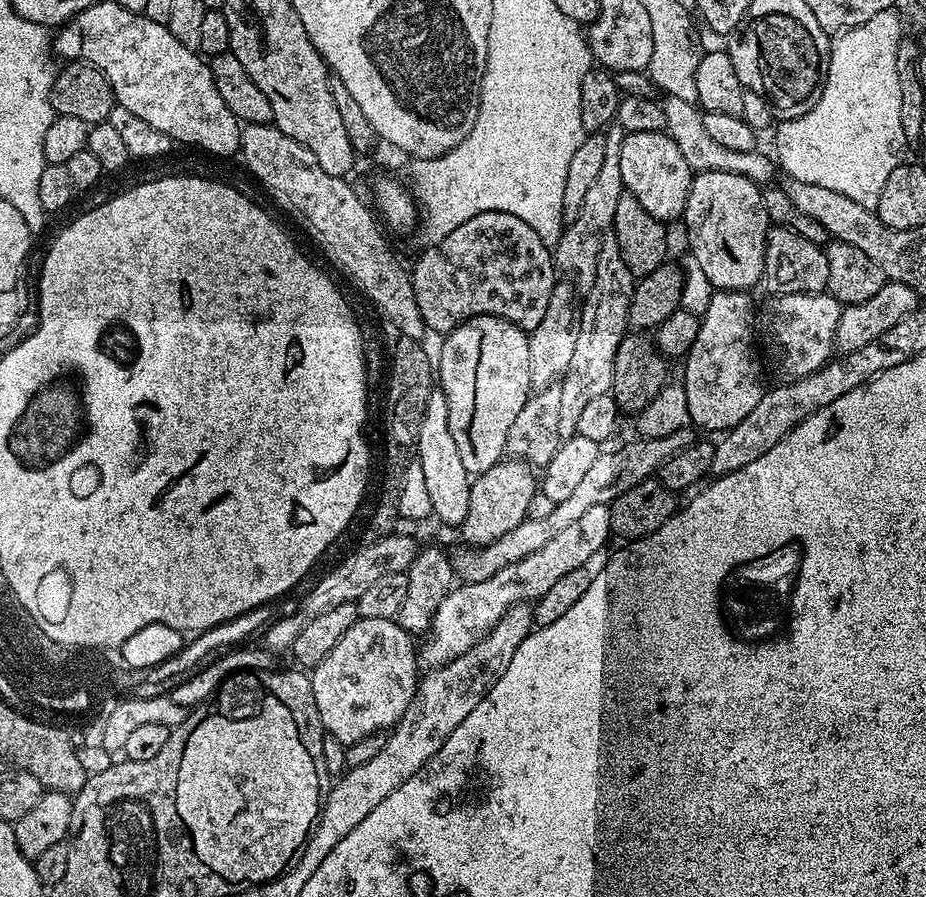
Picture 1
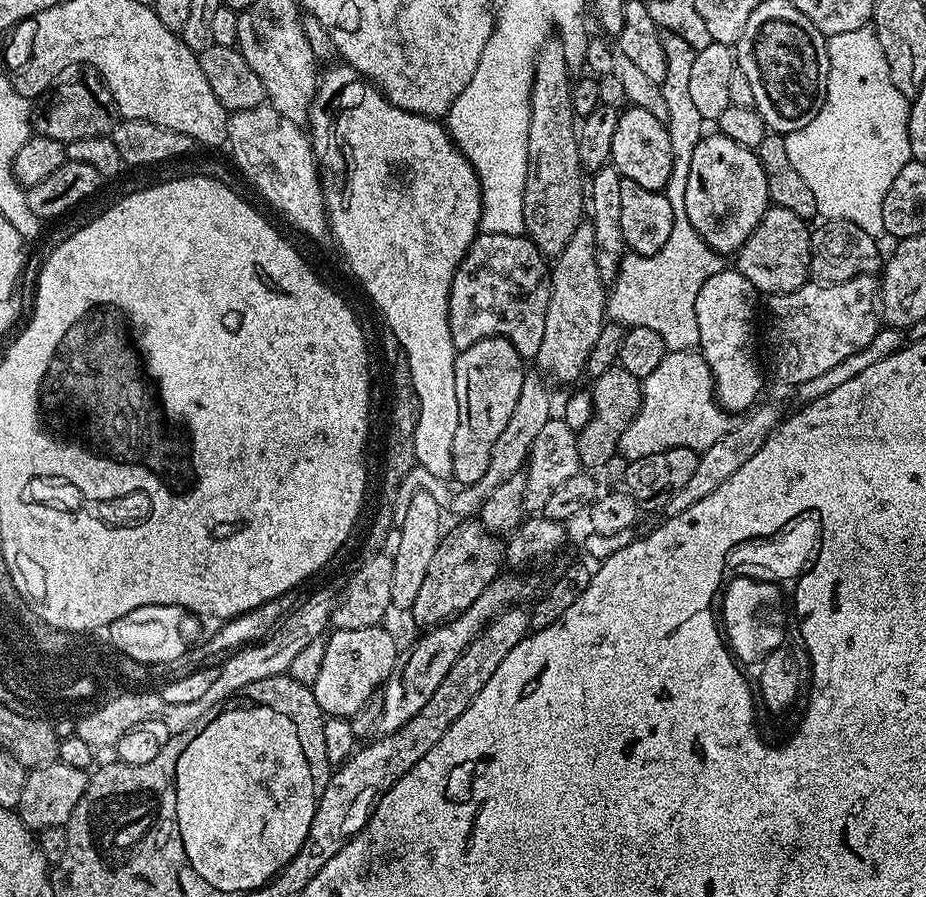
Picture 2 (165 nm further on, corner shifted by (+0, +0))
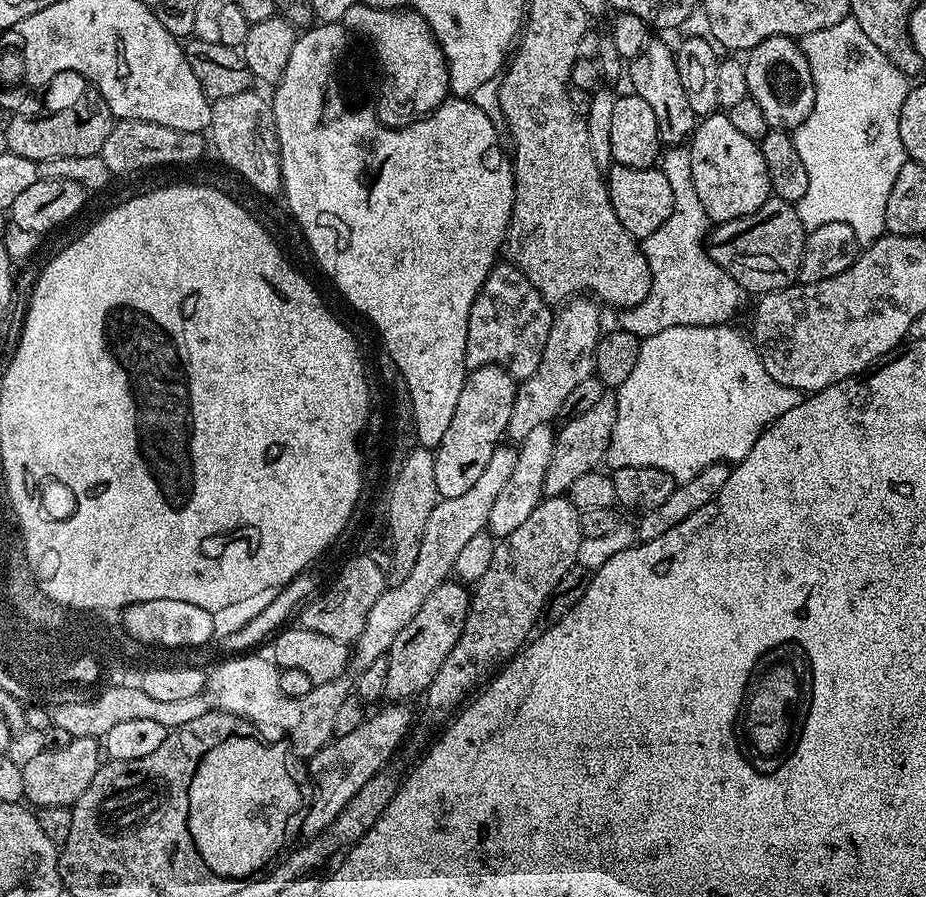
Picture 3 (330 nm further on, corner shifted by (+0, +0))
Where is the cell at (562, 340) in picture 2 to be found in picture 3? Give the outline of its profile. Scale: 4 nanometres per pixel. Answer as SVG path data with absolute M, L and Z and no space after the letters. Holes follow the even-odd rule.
M573 298L555 313L550 338L546 338L546 350L542 350L542 362L530 378L519 381L514 410L510 410L507 439L519 442L537 426L552 424L560 416L562 404L581 381L593 375L596 367L596 347L602 335L600 312L597 301L592 298Z

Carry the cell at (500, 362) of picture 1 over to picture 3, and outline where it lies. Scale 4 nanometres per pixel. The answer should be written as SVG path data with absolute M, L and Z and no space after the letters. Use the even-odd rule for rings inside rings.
M482 366L473 368L464 377L462 394L458 394L458 406L454 406L454 418L450 418L450 427L442 437L442 442L434 450L434 486L438 486L438 494L441 500L446 498L458 498L474 486L474 482L486 470L490 463L490 454L505 439L508 423L510 422L510 410L514 410L514 398L516 397L517 381L504 368Z

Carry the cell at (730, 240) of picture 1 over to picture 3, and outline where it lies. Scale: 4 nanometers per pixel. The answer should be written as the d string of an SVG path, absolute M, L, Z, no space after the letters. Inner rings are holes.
M727 114L703 117L690 137L687 150L690 154L690 174L694 174L694 190L698 190L698 199L702 201L709 221L725 224L727 220L754 214L754 210L761 208L770 199L772 183L768 177L766 162L760 153L759 143L746 138L746 134L741 134L731 124Z

